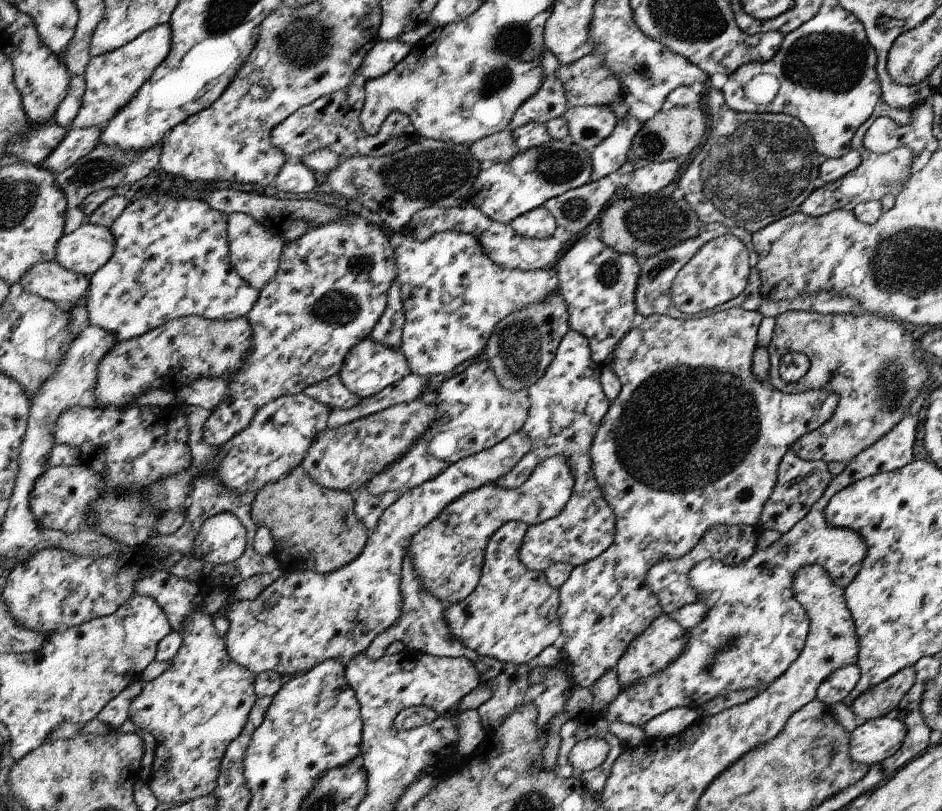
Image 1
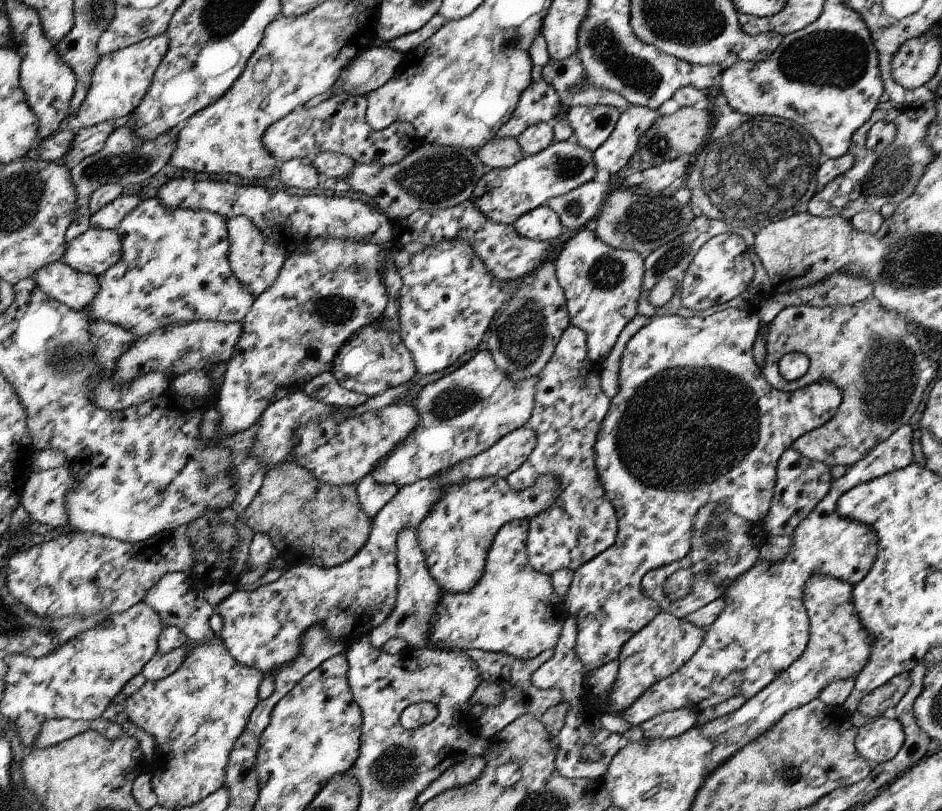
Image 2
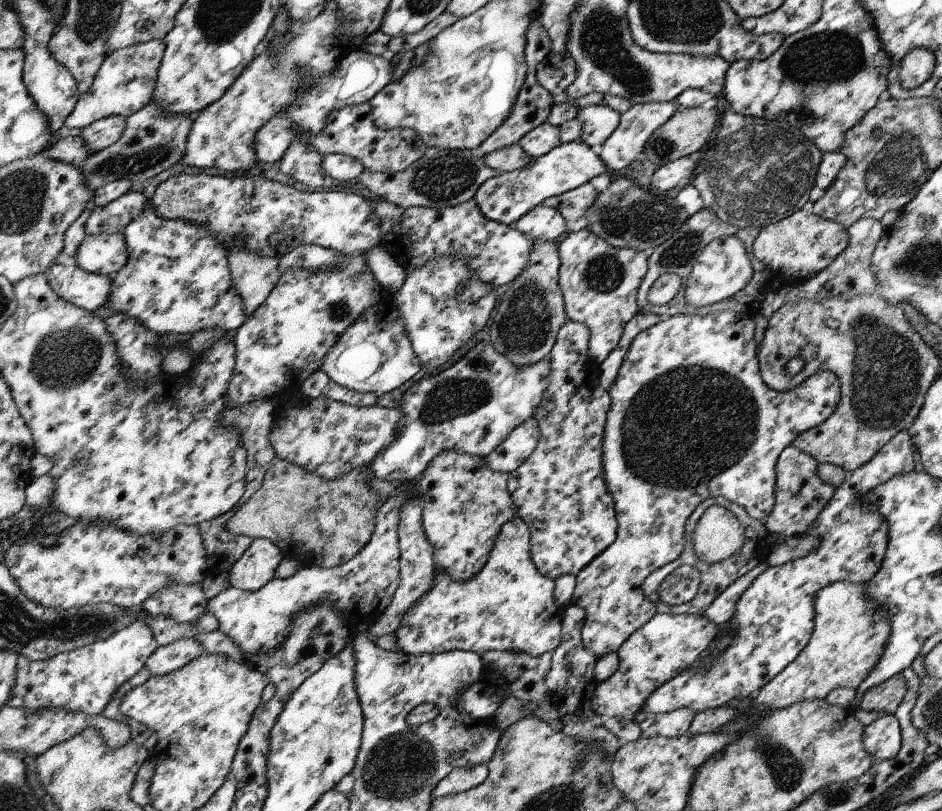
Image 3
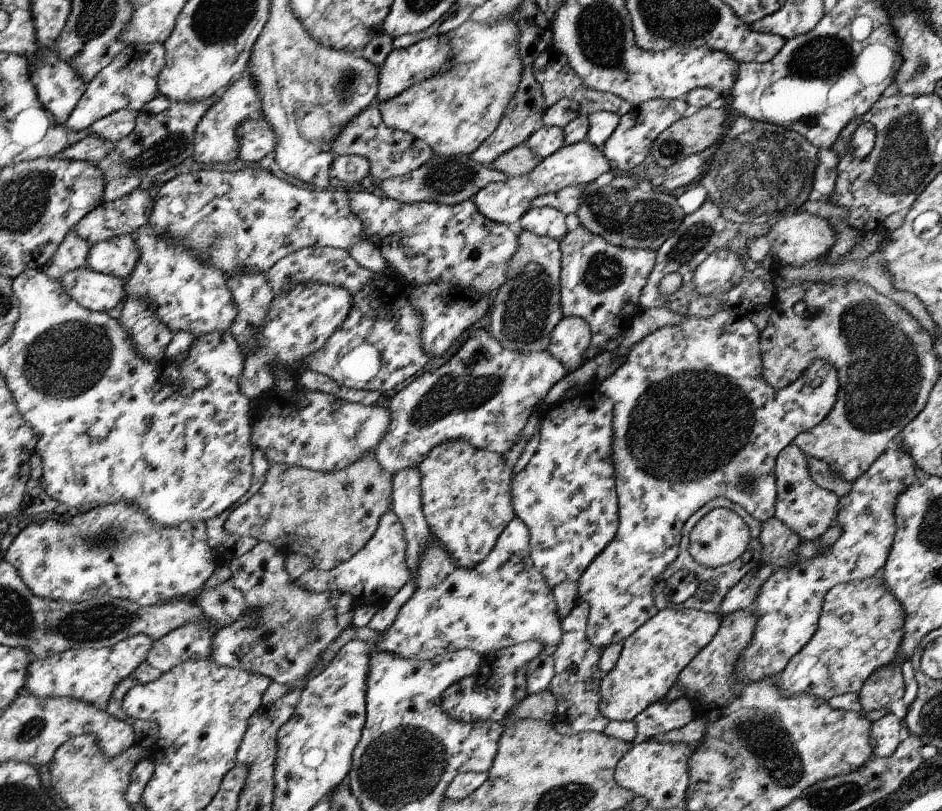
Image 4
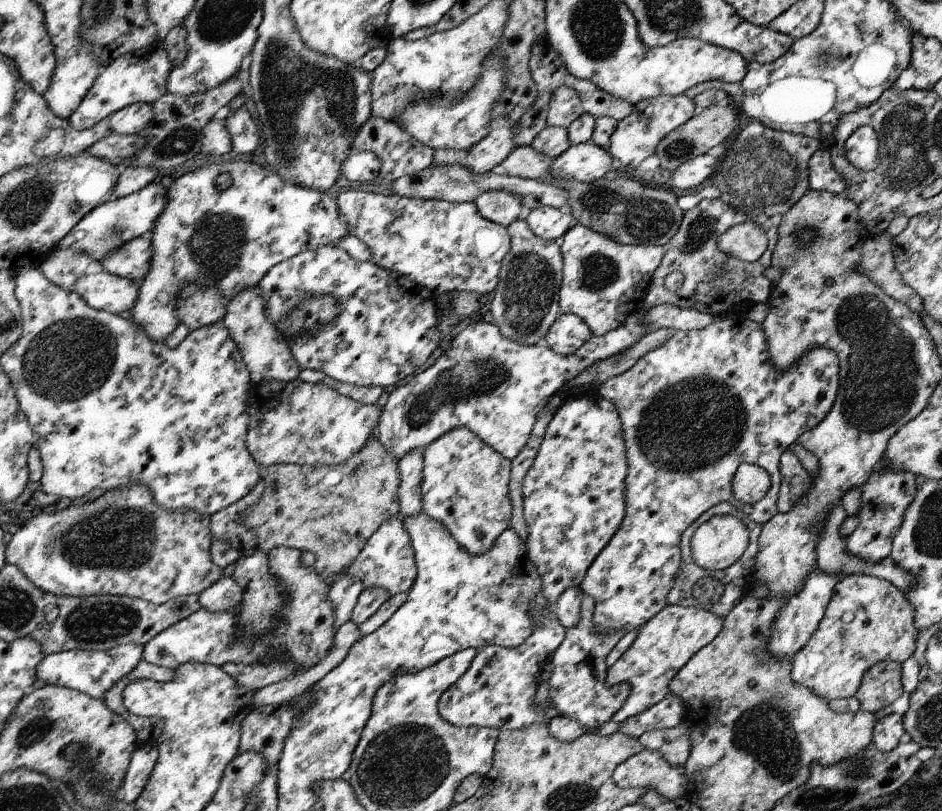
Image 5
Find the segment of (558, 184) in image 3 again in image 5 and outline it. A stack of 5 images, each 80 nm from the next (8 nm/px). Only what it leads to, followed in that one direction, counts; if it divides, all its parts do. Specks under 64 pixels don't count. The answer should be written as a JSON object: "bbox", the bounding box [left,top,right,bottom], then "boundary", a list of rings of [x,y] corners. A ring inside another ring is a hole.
{"bbox":[474,141,613,227],"boundary":[[[591,141],[570,145],[551,168],[551,177],[555,179],[576,179],[583,183],[605,177],[612,166],[613,155],[605,147],[599,147]],[[486,191],[474,202],[478,212],[486,217],[486,220],[505,227],[522,217],[520,212],[524,208],[521,197],[518,197],[516,193],[506,191]]]}

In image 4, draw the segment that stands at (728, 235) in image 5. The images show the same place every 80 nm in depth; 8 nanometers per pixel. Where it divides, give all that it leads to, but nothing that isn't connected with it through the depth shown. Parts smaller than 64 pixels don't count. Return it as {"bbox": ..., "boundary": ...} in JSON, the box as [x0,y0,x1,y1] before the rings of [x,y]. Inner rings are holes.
{"bbox":[743,211,837,267],"boundary":[[[798,211],[776,221],[767,235],[750,239],[743,251],[746,250],[748,258],[752,260],[764,259],[772,254],[775,263],[800,267],[812,261],[823,262],[834,241],[837,241],[837,236],[829,221]]]}

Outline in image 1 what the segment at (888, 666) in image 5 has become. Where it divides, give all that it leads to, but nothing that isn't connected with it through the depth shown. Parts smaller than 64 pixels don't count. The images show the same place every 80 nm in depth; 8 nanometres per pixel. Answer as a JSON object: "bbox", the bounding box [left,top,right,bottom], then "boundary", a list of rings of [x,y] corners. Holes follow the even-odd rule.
{"bbox":[846,667,916,720],"boundary":[[[912,667],[903,668],[896,675],[890,676],[884,683],[869,688],[865,694],[855,699],[846,698],[855,716],[865,720],[885,717],[888,712],[900,706],[900,702],[913,688],[916,682],[916,670]]]}

